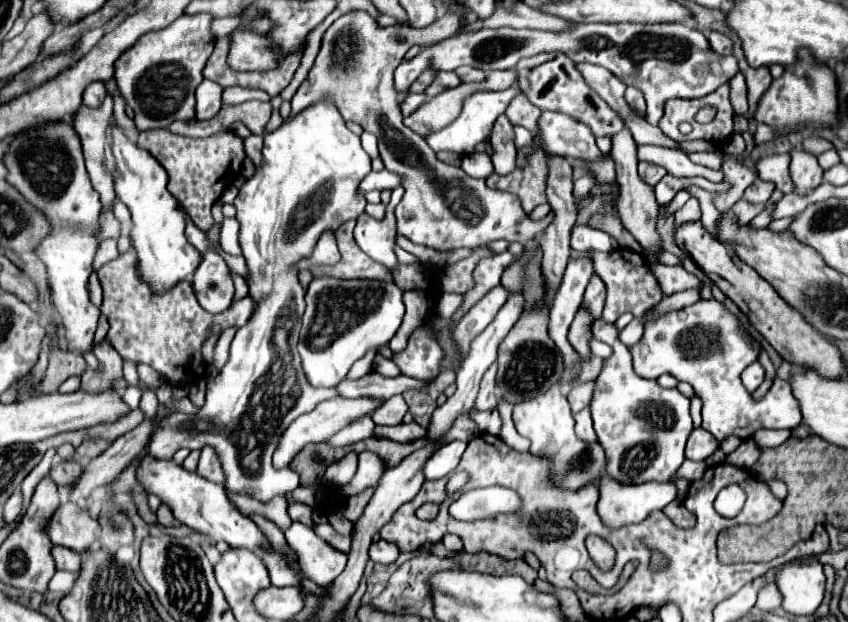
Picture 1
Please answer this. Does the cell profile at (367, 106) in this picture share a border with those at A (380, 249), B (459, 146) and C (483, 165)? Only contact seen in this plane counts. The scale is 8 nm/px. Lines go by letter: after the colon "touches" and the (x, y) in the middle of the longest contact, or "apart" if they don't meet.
A: touches (396, 207)
B: touches (429, 146)
C: touches (470, 175)

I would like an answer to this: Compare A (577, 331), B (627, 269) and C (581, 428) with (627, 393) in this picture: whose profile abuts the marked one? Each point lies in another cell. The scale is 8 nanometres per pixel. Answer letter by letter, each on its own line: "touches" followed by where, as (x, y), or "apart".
A: touches (592, 327)
B: touches (606, 321)
C: touches (593, 425)

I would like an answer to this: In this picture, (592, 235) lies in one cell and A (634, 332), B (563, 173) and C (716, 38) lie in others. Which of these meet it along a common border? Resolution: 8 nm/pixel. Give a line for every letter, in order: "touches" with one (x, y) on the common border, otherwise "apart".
A: apart
B: touches (569, 239)
C: apart

